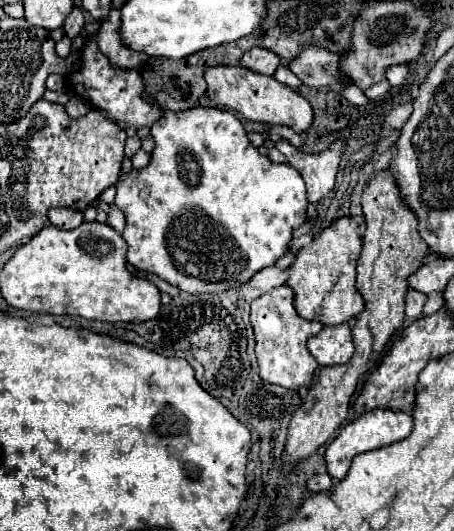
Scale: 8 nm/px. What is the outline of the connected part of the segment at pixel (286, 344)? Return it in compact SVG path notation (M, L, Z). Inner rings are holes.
M289 286L275 288L265 292L261 298L251 302L251 326L255 332L255 354L259 364L259 376L275 386L283 386L289 390L311 388L311 378L319 364L307 350L307 338L319 334L323 330L321 322L301 320L293 308L293 290Z

